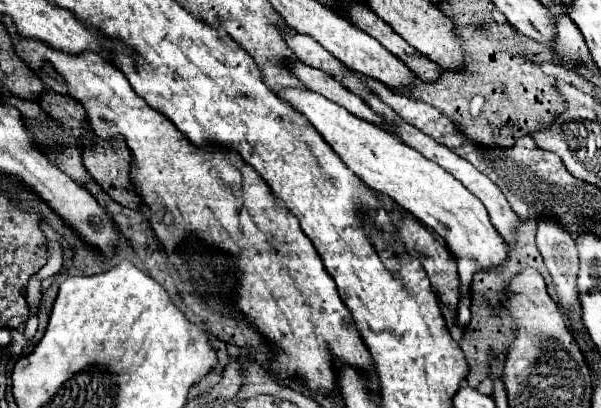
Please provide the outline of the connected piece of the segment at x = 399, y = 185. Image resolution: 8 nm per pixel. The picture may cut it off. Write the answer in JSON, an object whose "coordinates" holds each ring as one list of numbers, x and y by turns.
{"coordinates":[[288,88,286,92,280,92,278,96,308,118,308,122,332,146,332,150,342,158,342,162,366,186,394,198,396,204,400,204,410,214,414,214,422,224,426,224,428,228,432,228,436,234,440,234,446,240,448,250,458,260,461,298,457,318,458,325,463,330,471,319,469,287,472,276,476,272,502,266,508,258,506,242,492,226,484,204,476,200,476,196,468,192,442,166,426,160,420,152,406,146,398,136,392,136,388,130,352,116,348,110,330,102,328,98,312,90,296,90,296,88]]}

